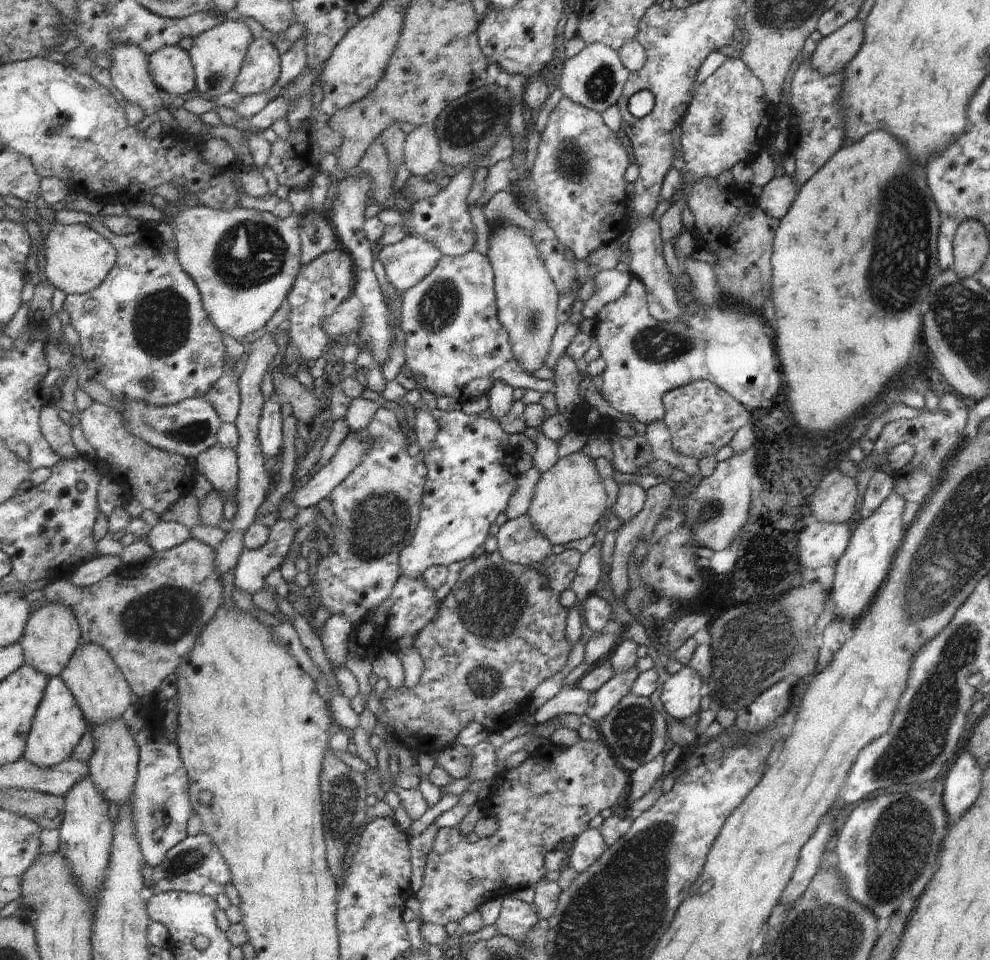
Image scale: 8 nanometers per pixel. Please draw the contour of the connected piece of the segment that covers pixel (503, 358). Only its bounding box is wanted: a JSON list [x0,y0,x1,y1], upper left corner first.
[401,251,556,403]

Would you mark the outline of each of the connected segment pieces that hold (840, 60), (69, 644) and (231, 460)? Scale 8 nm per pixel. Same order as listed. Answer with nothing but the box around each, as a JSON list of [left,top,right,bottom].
[[809,20,863,76],[20,601,83,677],[195,443,240,499]]

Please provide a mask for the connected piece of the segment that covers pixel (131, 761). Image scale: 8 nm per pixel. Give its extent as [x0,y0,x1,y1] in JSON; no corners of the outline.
[88,718,140,808]

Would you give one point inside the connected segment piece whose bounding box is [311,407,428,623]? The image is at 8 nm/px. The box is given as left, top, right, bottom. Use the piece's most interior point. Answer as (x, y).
(378, 505)

